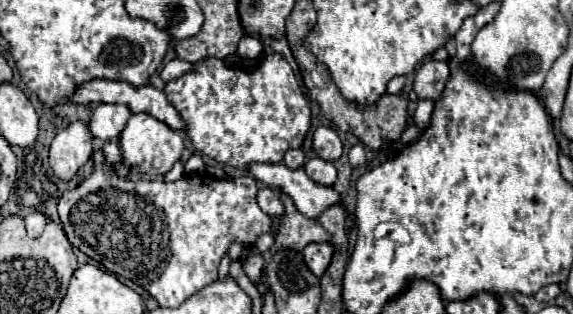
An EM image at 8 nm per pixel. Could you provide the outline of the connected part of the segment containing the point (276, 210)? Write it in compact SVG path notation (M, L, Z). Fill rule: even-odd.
M260 188L256 194L256 202L258 206L270 214L270 216L282 216L284 214L284 206L280 200L282 192L280 190L272 190L272 188Z

